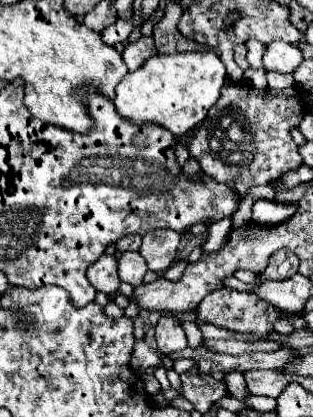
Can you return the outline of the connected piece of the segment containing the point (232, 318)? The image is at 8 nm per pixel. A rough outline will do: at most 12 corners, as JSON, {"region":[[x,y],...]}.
{"region":[[227,287],[197,307],[199,321],[265,337],[281,309]]}

